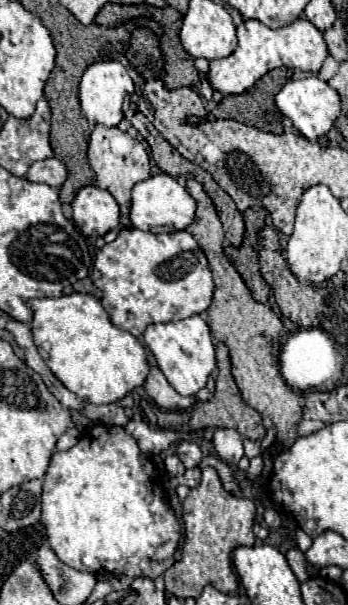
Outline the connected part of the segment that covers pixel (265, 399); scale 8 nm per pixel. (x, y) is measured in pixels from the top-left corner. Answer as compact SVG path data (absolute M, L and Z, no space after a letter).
M187 177L185 187L191 193L191 197L197 201L195 219L187 227L187 231L195 237L195 241L207 255L209 267L213 271L213 281L215 281L213 301L207 309L207 325L211 329L211 335L229 347L233 377L243 395L243 401L253 409L257 409L261 415L269 417L277 429L277 443L281 447L289 447L297 439L297 425L301 421L301 403L299 403L299 395L287 387L275 355L275 347L283 327L281 319L273 313L269 305L263 305L251 297L241 275L235 271L231 261L223 255L223 227L201 183L197 183L193 177Z

